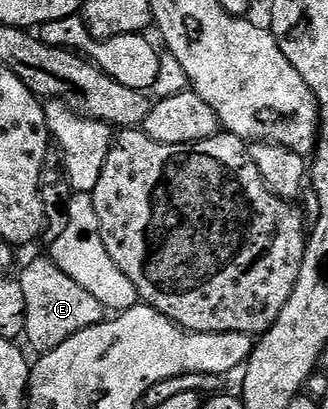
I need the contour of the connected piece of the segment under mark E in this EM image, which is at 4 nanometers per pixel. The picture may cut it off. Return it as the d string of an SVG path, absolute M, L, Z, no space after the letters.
M48 256L30 261L22 274L19 273L18 279L24 293L24 336L38 354L51 351L76 332L105 321L106 309L100 300L89 295L66 272L60 271L59 266Z

